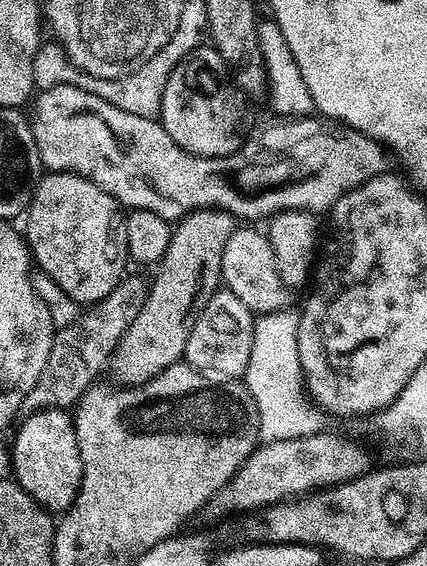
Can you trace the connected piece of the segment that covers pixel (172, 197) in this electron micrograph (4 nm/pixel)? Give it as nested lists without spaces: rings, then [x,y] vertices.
[[[55,86],[38,91],[32,104],[35,146],[42,165],[49,172],[76,172],[78,176],[86,176],[126,209],[151,210],[151,214],[159,214],[159,218],[170,222],[176,222],[199,208],[224,208],[234,217],[246,216],[249,222],[257,222],[260,216],[272,218],[280,212],[328,213],[343,194],[390,171],[391,156],[384,144],[325,118],[293,118],[288,122],[277,122],[281,124],[261,132],[266,148],[246,143],[240,152],[211,157],[196,156],[183,150],[179,142],[167,134],[160,119],[127,114],[127,110],[119,110],[119,106],[111,106],[111,102],[103,102],[103,98],[95,98],[95,94],[87,94],[87,90],[75,86]]]

